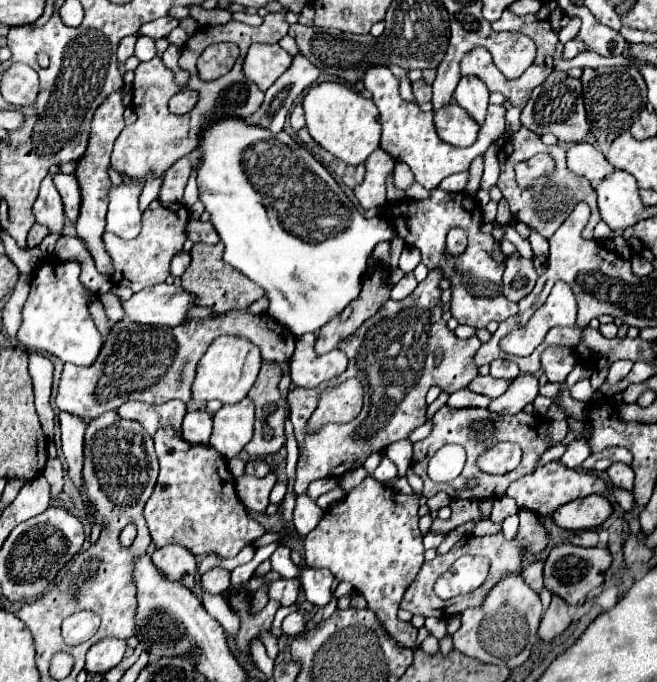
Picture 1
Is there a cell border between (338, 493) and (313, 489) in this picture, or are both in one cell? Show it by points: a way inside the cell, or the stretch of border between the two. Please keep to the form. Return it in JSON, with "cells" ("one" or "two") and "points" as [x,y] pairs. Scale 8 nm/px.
{"cells":"two","points":[[316,502],[321,495],[330,492],[337,486]]}

